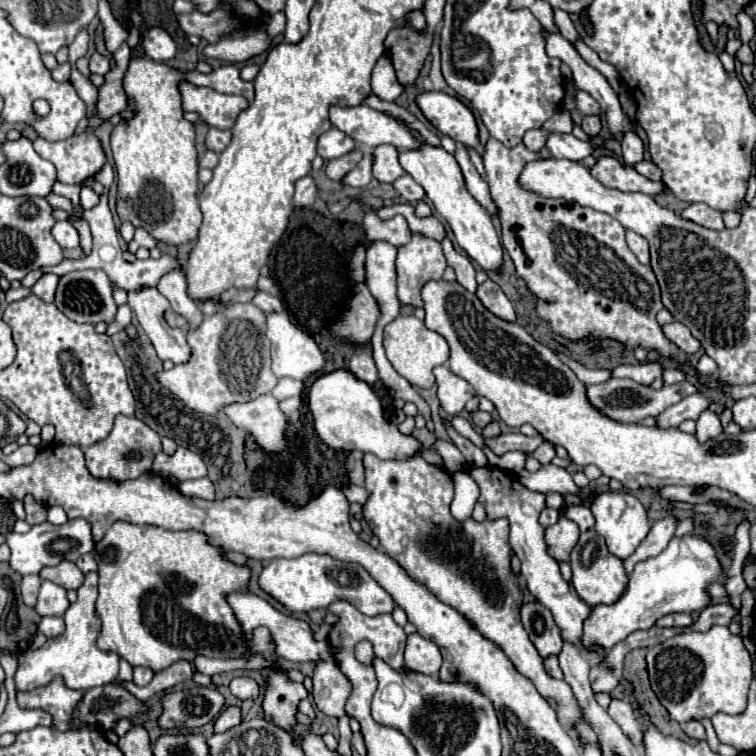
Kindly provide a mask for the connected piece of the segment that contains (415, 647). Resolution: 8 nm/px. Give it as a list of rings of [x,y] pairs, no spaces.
[[[420,634],[408,636],[404,660],[410,670],[428,674],[428,676],[436,676],[442,666],[442,654],[440,654],[438,646],[430,640],[422,638]]]

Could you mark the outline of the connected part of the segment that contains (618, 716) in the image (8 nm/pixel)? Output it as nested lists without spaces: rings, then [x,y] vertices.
[[[612,700],[608,708],[610,718],[622,728],[622,732],[642,750],[642,724],[638,720],[638,714],[630,702],[624,700]]]

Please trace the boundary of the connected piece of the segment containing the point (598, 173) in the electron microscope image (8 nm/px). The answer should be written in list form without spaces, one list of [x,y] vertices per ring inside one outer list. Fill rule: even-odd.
[[[612,156],[598,158],[598,164],[590,172],[606,188],[616,188],[620,192],[644,192],[650,196],[662,192],[662,184],[640,176],[632,166],[624,166]]]

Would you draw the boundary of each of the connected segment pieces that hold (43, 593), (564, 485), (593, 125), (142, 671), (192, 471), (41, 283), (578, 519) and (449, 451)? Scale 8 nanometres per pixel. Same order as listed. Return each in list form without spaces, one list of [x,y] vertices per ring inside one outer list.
[[[50,580],[42,582],[36,612],[40,616],[62,616],[68,610],[68,598],[66,590]]]
[[[548,464],[548,466],[542,466],[538,472],[528,472],[528,470],[522,470],[518,472],[518,480],[522,482],[522,486],[526,486],[528,490],[534,490],[534,492],[560,492],[560,494],[576,494],[578,492],[578,486],[574,484],[572,476],[568,474],[568,470],[564,468],[558,468],[554,464]]]
[[[584,116],[584,122],[582,122],[582,130],[588,134],[588,136],[596,136],[600,132],[600,116]]]
[[[144,666],[134,668],[134,684],[138,686],[146,686],[152,680],[152,676],[154,676],[154,670],[150,668],[144,668]]]
[[[178,448],[174,456],[166,456],[164,452],[158,452],[152,464],[152,472],[162,474],[164,478],[176,476],[178,480],[204,478],[208,474],[202,458],[190,448]]]
[[[44,274],[32,288],[32,292],[44,300],[44,302],[54,302],[54,292],[58,286],[58,276],[56,274]]]
[[[568,506],[566,512],[564,512],[564,516],[570,518],[570,520],[574,520],[580,526],[582,532],[594,528],[594,524],[596,524],[594,522],[594,514],[590,512],[588,506]]]
[[[436,440],[434,448],[436,448],[438,454],[444,458],[444,468],[446,468],[448,472],[454,474],[454,472],[464,470],[466,460],[464,460],[462,452],[460,452],[454,444],[450,444],[450,442],[442,442],[442,440]]]

